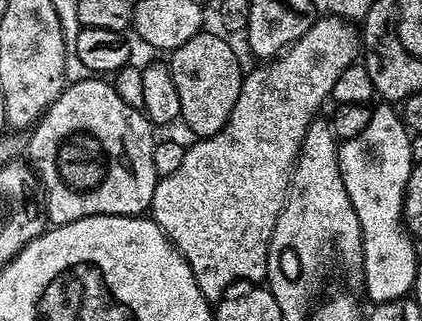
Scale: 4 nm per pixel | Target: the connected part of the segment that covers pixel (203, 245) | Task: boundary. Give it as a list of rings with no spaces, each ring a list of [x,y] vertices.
[[[333,16],[315,17],[313,26],[308,28],[308,32],[304,32],[304,36],[300,36],[300,40],[292,43],[287,50],[282,51],[269,64],[259,65],[262,66],[259,70],[254,70],[251,74],[249,71],[243,77],[240,96],[236,100],[236,108],[232,108],[232,116],[228,116],[224,128],[207,138],[191,141],[192,144],[189,143],[186,146],[184,161],[180,163],[180,168],[176,168],[176,172],[172,172],[172,176],[164,176],[158,179],[156,192],[150,201],[149,213],[152,215],[154,223],[166,233],[166,238],[184,256],[184,260],[188,260],[188,264],[192,268],[192,276],[196,276],[196,284],[200,284],[200,292],[204,292],[205,298],[211,302],[218,301],[234,282],[258,284],[265,279],[272,232],[276,228],[276,220],[286,203],[286,193],[290,190],[290,173],[294,171],[294,161],[298,158],[298,149],[302,146],[306,130],[321,111],[318,109],[321,108],[322,101],[325,98],[329,99],[333,95],[334,85],[336,84],[336,79],[340,76],[340,72],[344,72],[344,68],[355,65],[356,59],[359,57],[360,34],[355,27],[353,30],[350,26],[353,25],[345,18],[335,18]]]

